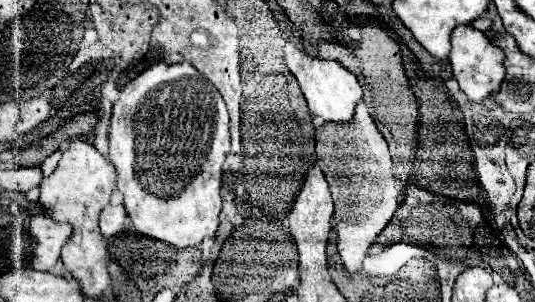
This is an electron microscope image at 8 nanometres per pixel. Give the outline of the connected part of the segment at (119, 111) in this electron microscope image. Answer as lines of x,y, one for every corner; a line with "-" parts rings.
156,62
124,86
120,98
114,102
110,160
118,172
118,192
124,198
128,218
140,234
176,248
198,246
206,236
216,236
218,214
222,210
222,164
228,152
230,132
226,104
218,90
188,62

